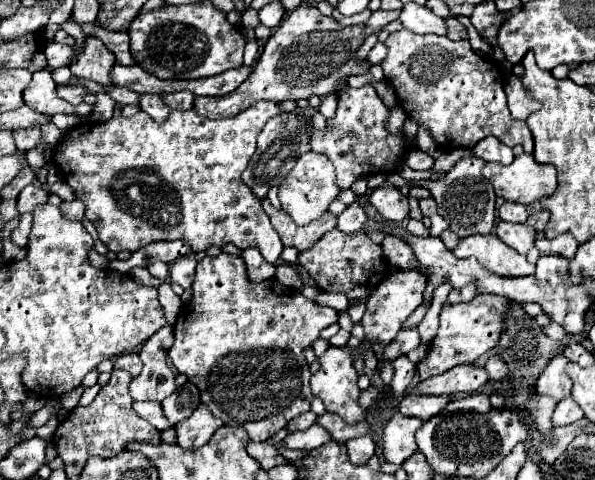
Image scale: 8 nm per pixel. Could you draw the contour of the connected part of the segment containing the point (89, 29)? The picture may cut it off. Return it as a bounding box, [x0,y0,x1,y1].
[81,23,135,65]

